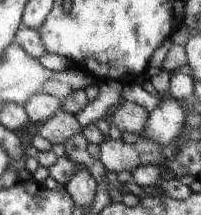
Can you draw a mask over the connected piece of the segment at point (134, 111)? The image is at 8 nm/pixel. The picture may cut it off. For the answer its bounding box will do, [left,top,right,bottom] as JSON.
[107,101,149,136]

